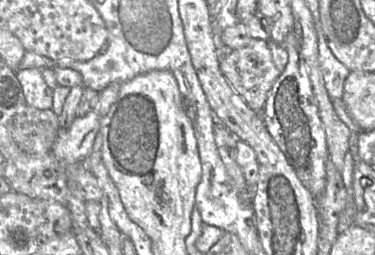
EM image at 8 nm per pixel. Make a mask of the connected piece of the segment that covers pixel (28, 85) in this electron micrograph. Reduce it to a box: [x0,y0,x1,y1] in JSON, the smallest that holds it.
[16,68,53,109]

